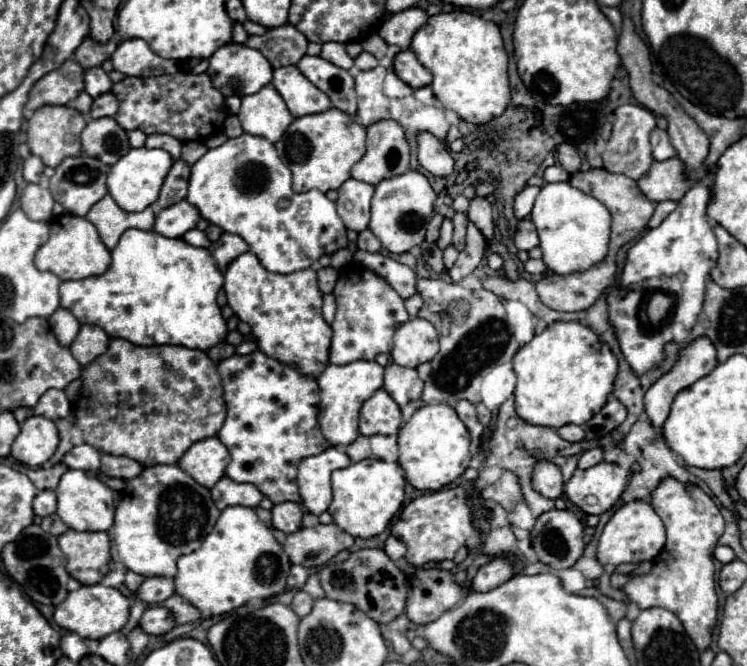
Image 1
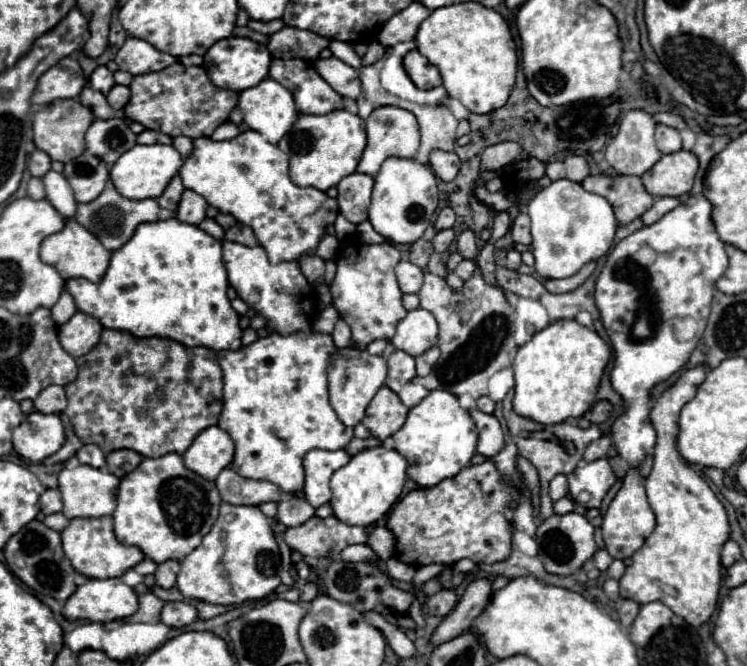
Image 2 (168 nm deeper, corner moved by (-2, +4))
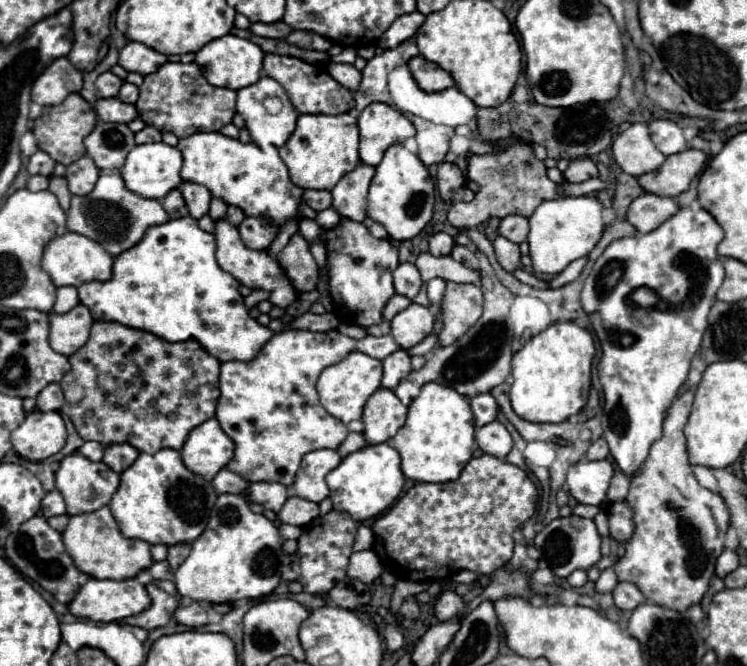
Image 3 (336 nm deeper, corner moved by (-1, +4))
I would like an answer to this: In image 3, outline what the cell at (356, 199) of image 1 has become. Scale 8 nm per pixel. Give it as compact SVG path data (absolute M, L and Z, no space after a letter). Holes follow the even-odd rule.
M363 162L357 164L355 170L347 172L331 190L333 194L333 208L351 220L363 222L367 216L367 190L371 178L375 174L373 166L365 166Z

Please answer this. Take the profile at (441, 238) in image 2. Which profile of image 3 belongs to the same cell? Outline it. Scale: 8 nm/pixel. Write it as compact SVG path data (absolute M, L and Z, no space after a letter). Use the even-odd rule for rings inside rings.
M437 232L429 238L429 252L433 256L447 256L447 254L451 254L453 244L455 244L453 236L449 236L447 232Z

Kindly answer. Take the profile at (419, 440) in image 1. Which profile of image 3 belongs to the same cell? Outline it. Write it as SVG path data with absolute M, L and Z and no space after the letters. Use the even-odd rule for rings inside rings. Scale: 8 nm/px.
M427 382L421 394L411 402L405 426L393 436L393 448L401 456L401 470L417 482L451 482L457 480L473 456L475 424L465 396L449 386Z

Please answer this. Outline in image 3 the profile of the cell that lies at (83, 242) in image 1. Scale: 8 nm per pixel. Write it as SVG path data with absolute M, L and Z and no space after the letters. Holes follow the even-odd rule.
M67 232L59 238L53 238L45 252L43 252L43 264L41 268L47 272L47 276L51 278L51 282L61 288L61 286L81 286L85 282L93 282L93 280L109 280L111 278L111 266L113 266L113 256L107 254L103 250L101 244L81 236L81 234L75 234L75 232Z

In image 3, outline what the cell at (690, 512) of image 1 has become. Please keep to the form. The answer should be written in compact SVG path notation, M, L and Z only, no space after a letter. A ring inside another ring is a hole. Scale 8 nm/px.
M693 390L683 392L673 402L663 422L663 436L651 446L651 452L643 462L643 468L631 478L625 502L633 510L635 530L625 544L625 554L617 558L617 562L613 564L617 578L637 584L647 602L657 602L659 606L669 606L669 610L677 612L685 612L689 606L701 602L703 594L709 588L709 580L715 574L715 562L723 552L723 540L729 528L729 508L725 500L719 494L703 488L695 480L691 464L687 460L683 426L689 418L691 404L693 404Z

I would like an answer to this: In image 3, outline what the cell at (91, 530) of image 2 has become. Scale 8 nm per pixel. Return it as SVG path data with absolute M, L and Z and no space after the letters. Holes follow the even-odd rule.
M103 506L99 510L93 510L89 514L77 514L69 516L69 524L63 532L63 544L67 554L73 558L73 564L93 576L93 578L109 578L109 580L121 580L121 578L135 578L141 570L147 570L153 566L151 558L151 544L137 538L125 538L119 532L119 526L109 510L109 506Z

